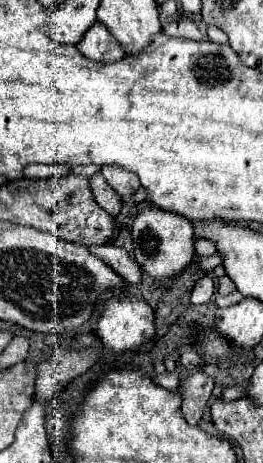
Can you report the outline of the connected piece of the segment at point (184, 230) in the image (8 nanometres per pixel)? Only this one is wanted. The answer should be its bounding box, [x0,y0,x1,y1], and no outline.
[132,208,194,280]

